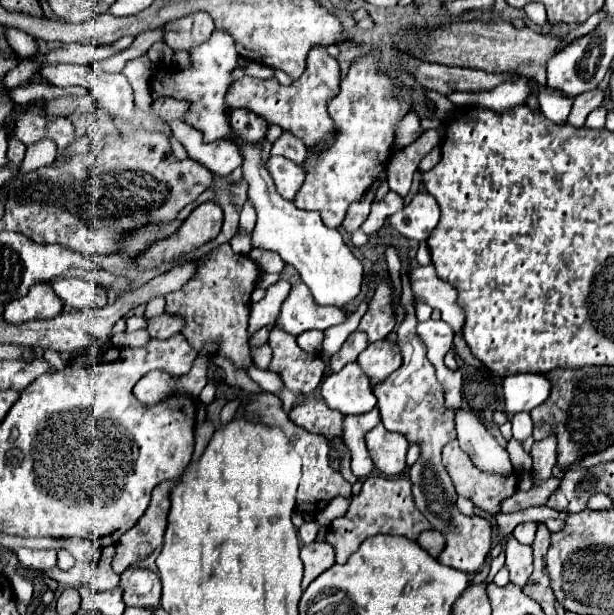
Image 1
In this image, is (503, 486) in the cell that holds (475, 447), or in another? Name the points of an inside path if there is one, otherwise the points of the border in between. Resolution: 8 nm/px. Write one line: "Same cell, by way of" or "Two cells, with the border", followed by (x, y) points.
Two cells, with the border (457, 440), (462, 451), (469, 455), (472, 463), (480, 471), (499, 476), (512, 475)

